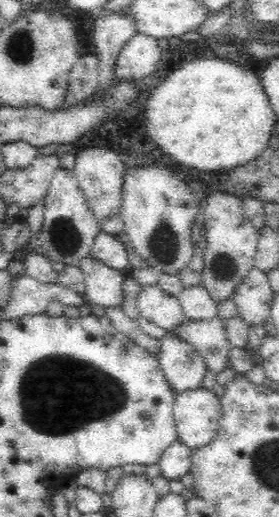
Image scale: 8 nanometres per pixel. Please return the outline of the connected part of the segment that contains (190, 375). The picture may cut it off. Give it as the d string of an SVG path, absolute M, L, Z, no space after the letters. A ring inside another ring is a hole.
M165 335L153 353L156 368L162 372L166 386L175 396L202 388L209 369L204 357L194 346Z

